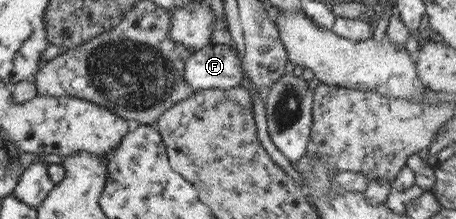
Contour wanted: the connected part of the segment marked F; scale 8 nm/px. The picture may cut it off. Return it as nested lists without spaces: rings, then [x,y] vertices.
[[[209,43],[185,60],[183,80],[195,90],[230,89],[242,85],[241,64],[232,47]]]

